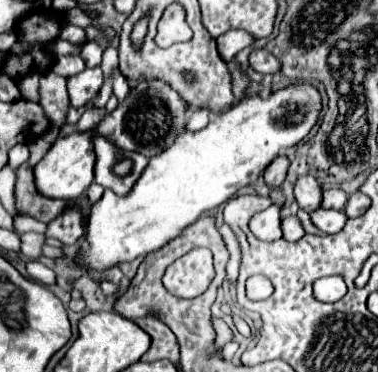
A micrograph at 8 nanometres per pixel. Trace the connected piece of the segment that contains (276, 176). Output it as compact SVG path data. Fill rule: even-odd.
M285 155L277 157L271 165L267 165L263 177L265 177L265 183L269 187L279 187L285 179L285 173L287 173L287 167L289 167L289 159Z

